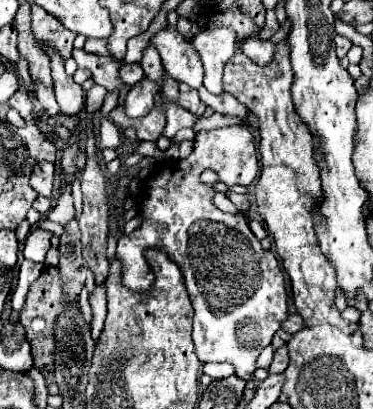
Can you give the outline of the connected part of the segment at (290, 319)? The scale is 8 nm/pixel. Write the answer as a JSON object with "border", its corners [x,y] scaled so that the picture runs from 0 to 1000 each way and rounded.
{"border":[[[769,768],[769,778],[759,782],[753,802],[759,802],[764,812],[775,812],[775,817],[791,817],[807,792],[812,792],[812,778],[802,778],[802,768]]]}

